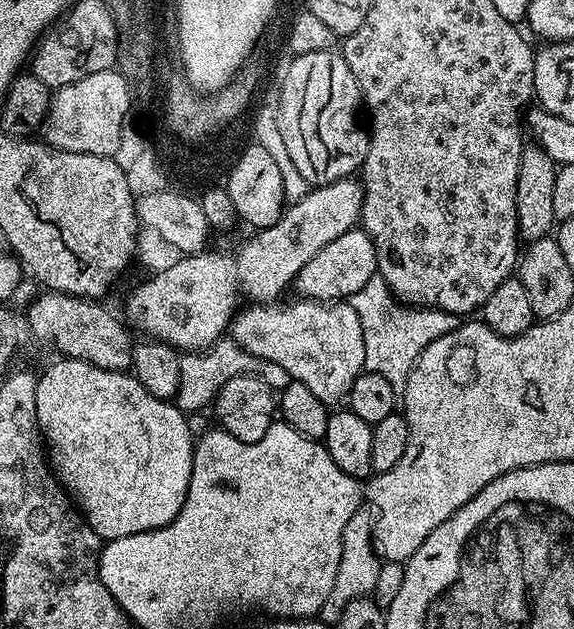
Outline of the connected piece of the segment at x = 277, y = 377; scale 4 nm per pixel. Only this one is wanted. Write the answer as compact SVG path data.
M222 337L205 352L193 351L181 357L181 386L178 389L177 405L182 412L192 413L204 406L210 406L220 391L222 384L239 374L251 374L261 378L274 391L280 391L290 384L292 377L287 371L271 360L263 360L252 356L244 349L238 347L231 337Z

